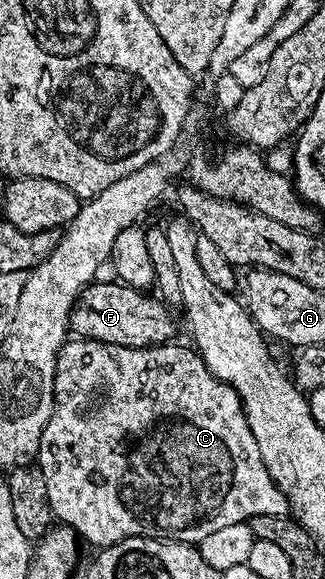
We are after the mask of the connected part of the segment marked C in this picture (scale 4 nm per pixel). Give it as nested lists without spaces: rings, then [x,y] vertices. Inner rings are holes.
[[[78,338],[76,341],[66,341],[57,355],[57,372],[53,386],[53,412],[39,437],[39,449],[35,456],[36,466],[43,473],[43,481],[47,481],[47,497],[51,501],[54,516],[62,524],[73,528],[82,540],[94,543],[94,548],[110,547],[124,539],[146,535],[149,539],[163,539],[179,543],[201,545],[208,535],[224,533],[227,525],[248,523],[256,515],[290,514],[289,503],[285,494],[275,485],[271,473],[267,473],[267,465],[263,465],[263,457],[259,457],[259,445],[255,445],[255,437],[247,425],[245,410],[241,398],[223,381],[219,381],[207,369],[200,355],[192,346],[180,347],[177,341],[160,343],[158,347],[113,347],[108,343],[95,343]],[[109,351],[113,353],[113,363],[109,360]],[[96,391],[110,391],[105,395],[105,403],[98,405],[94,411],[89,411],[89,398]]]

